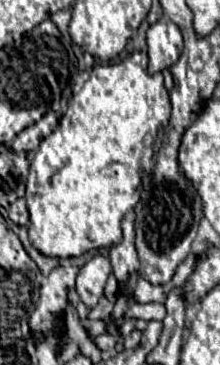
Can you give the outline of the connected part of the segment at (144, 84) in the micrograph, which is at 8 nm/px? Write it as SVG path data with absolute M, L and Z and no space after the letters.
M131 53L127 59L109 65L95 65L89 81L69 101L59 127L43 139L27 177L25 201L29 211L28 236L31 245L47 257L79 257L91 249L109 249L121 243L121 221L137 205L139 187L149 161L161 146L171 103L163 75L147 73L147 55Z

